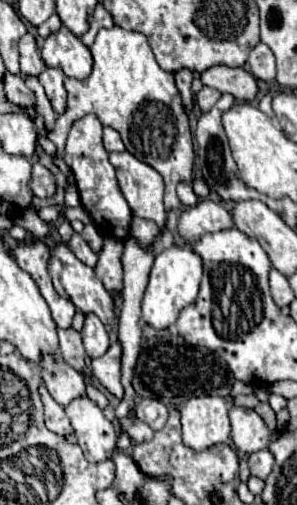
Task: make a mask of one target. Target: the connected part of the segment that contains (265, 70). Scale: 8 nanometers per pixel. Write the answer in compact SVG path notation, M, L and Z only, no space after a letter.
M264 42L256 44L256 48L250 52L248 64L250 64L250 72L256 78L266 80L266 82L270 82L270 80L276 78L276 62L274 62L272 50Z

